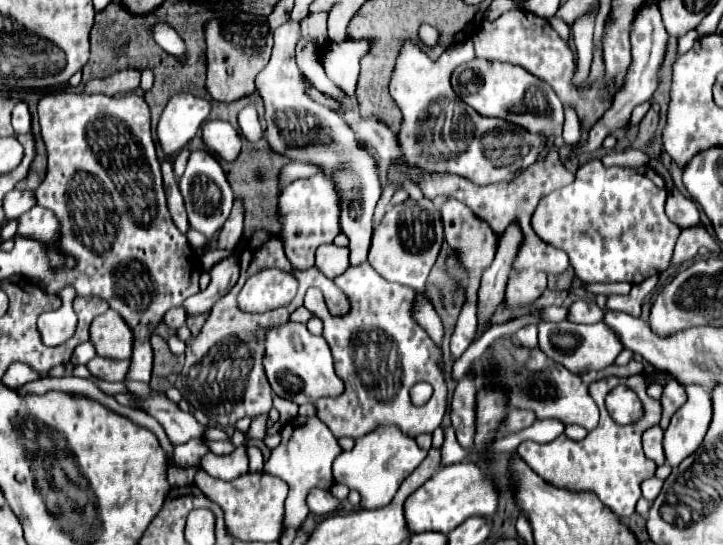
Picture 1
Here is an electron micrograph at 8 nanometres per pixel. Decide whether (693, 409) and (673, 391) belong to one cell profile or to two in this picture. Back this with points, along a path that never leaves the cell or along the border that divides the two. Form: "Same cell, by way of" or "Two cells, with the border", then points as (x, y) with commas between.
Two cells, with the border (664, 430), (667, 430), (667, 427), (669, 426), (670, 420), (673, 418), (673, 415), (687, 402), (688, 397), (685, 391), (685, 386)

